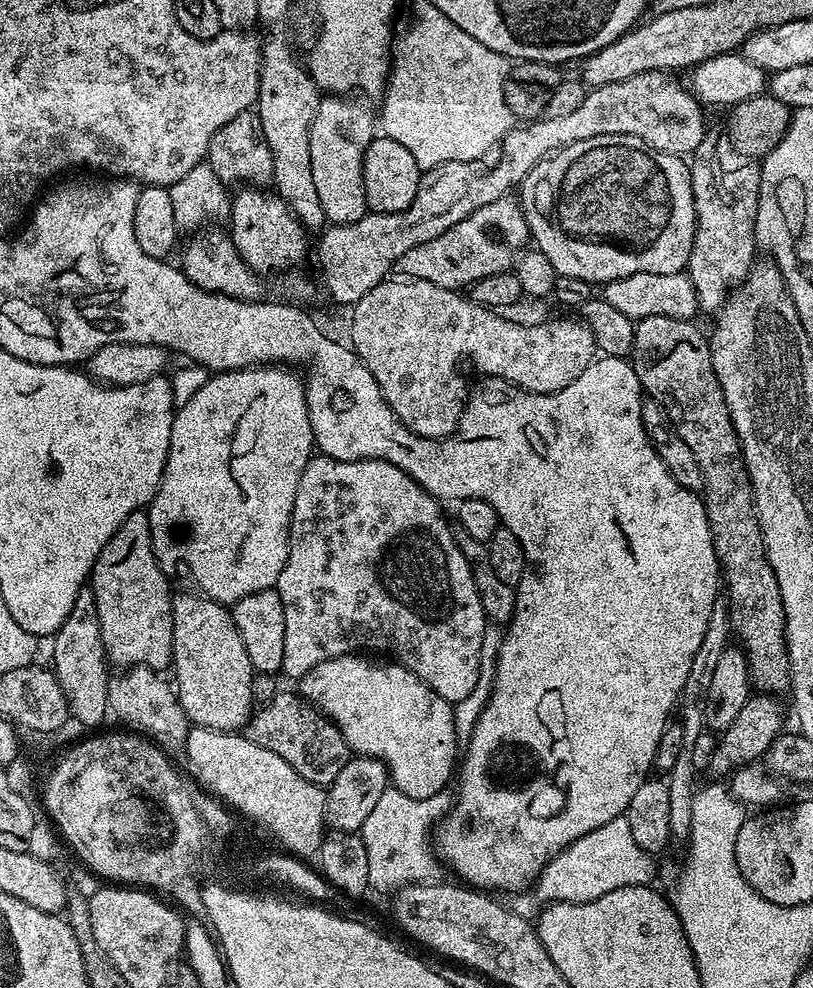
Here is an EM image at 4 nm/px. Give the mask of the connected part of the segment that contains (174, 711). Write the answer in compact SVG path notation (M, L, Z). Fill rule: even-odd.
M129 668L119 673L121 676L113 675L108 681L108 710L113 717L117 716L121 720L125 729L131 730L137 734L143 734L147 739L160 746L169 746L168 744L183 745L190 721L188 716L182 710L180 699L176 697L176 689L171 683L163 680L161 673L155 668Z

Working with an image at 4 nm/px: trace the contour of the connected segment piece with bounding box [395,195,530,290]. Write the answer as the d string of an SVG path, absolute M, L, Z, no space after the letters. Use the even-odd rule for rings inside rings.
M507 195L474 210L474 214L450 226L450 230L438 234L438 238L430 238L430 242L414 246L414 250L406 250L406 254L398 258L395 271L410 280L425 280L434 282L434 286L464 290L482 278L490 278L490 274L513 271L520 253L529 244L524 211L511 195Z

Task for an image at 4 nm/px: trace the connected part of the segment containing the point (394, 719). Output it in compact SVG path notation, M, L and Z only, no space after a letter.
M349 654L339 656L338 658L330 658L326 662L318 662L318 666L314 666L314 670L310 670L305 676L299 677L298 687L299 695L303 696L310 704L315 704L328 719L333 720L338 726L338 730L342 730L342 738L346 738L349 749L357 756L369 756L375 760L380 759L382 763L388 767L388 778L391 787L399 790L402 794L406 794L410 798L430 798L434 794L445 791L449 786L448 779L453 779L454 773L458 768L458 748L456 752L456 743L458 737L456 734L456 723L454 722L454 714L452 713L453 705L448 703L446 698L442 698L430 686L426 686L426 682L422 682L422 678L415 676L412 671L404 667L399 662L387 662L388 664L379 664L376 660L367 660L364 654Z

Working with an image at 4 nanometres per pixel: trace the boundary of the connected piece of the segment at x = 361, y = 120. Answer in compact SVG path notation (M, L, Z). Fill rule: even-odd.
M328 94L323 97L314 114L314 122L310 126L310 170L314 173L314 187L318 190L318 199L322 202L322 210L326 210L329 225L353 224L368 215L370 209L366 202L366 190L362 182L362 166L364 155L378 132L378 120L360 100L345 98L340 94Z

